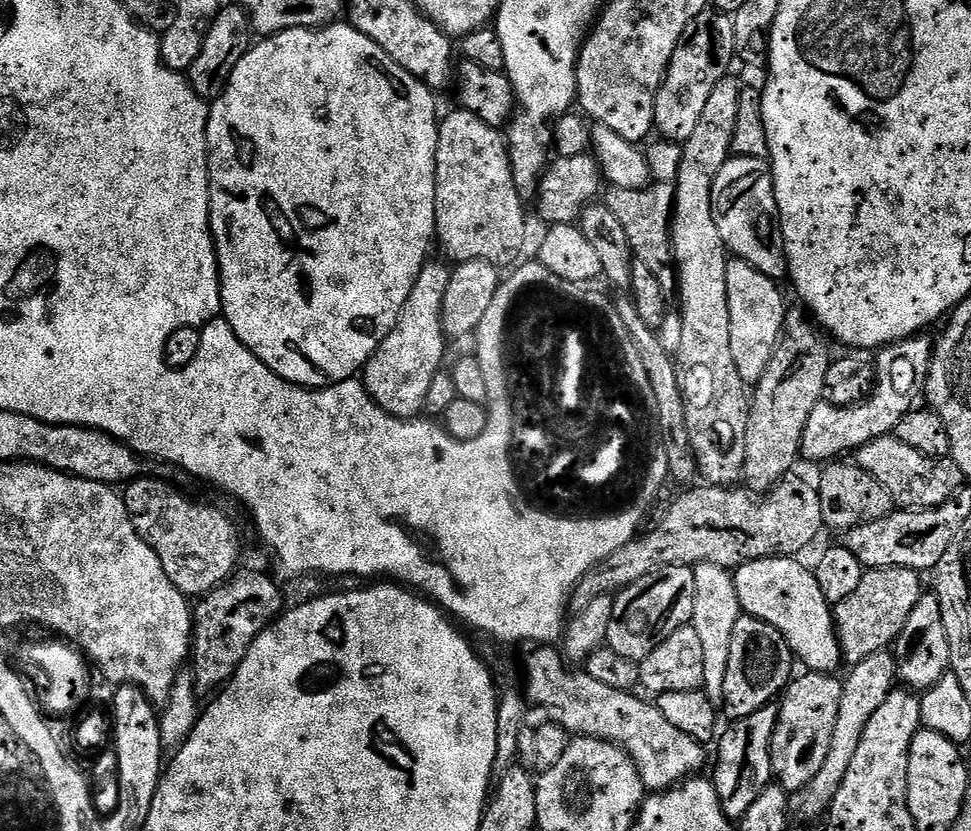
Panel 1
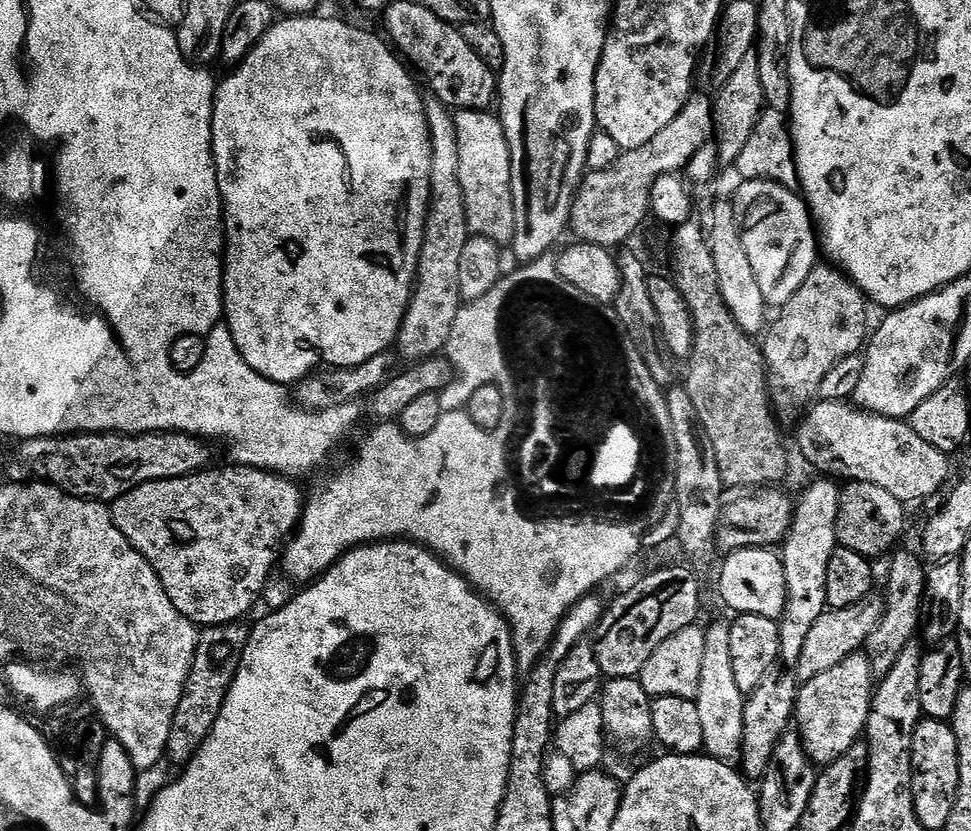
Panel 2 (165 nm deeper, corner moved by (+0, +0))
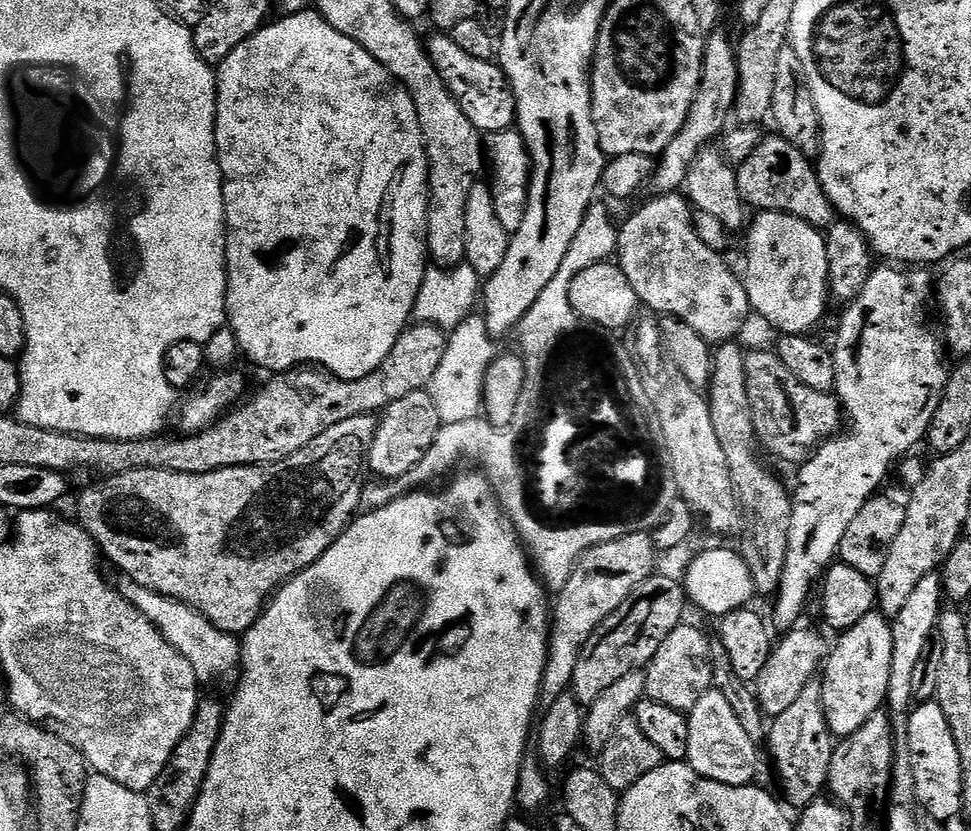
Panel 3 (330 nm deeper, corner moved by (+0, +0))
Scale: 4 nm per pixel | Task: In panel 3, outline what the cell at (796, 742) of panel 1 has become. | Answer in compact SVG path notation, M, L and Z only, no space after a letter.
M873 610L862 618L854 626L843 629L839 633L840 641L836 645L831 645L826 659L822 664L822 676L824 680L819 681L822 690L822 702L824 703L824 713L826 722L830 726L833 737L843 738L854 734L870 714L881 711L888 694L888 679L890 678L890 658L892 657L892 626L887 615Z

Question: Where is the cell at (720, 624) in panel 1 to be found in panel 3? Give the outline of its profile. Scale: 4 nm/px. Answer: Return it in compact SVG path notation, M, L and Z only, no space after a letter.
M704 692L692 711L687 713L687 717L690 726L690 746L686 762L694 771L714 782L730 786L750 784L757 779L755 776L758 744L743 730L733 707L720 692Z

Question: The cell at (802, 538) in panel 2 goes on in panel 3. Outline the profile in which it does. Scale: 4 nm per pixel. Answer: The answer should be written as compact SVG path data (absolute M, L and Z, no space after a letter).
M892 266L892 267L896 267L896 268L877 267L875 271L873 271L871 278L869 278L868 281L866 282L866 286L862 286L862 290L854 297L854 299L852 299L852 301L850 301L847 307L845 307L848 309L845 310L844 317L842 317L840 320L840 329L838 329L836 332L836 344L834 343L834 347L832 348L832 357L834 358L834 368L836 370L836 386L834 389L834 395L836 399L839 400L842 405L842 412L843 412L843 415L846 417L846 430L841 430L837 432L835 436L825 440L823 444L819 445L819 447L817 447L815 451L813 451L811 455L809 455L807 459L805 459L803 463L799 465L799 468L801 467L800 468L800 481L798 481L796 484L796 492L794 488L794 503L792 505L792 517L790 518L790 532L788 534L788 549L786 550L786 556L784 558L784 569L781 572L780 585L774 593L774 599L776 599L776 609L774 609L772 612L773 617L771 616L771 619L774 621L774 624L775 624L774 619L776 619L777 626L780 628L784 628L783 630L791 630L797 627L797 625L801 623L800 615L803 614L804 607L806 607L808 604L808 595L811 594L812 587L814 587L815 584L817 587L818 581L821 579L821 577L823 577L824 573L828 571L833 561L837 559L837 556L840 550L840 543L842 542L842 534L846 534L846 526L850 526L850 522L854 522L854 517L855 515L858 514L858 510L862 510L862 506L866 506L866 502L868 500L871 500L873 496L877 495L877 493L881 491L880 483L882 483L883 480L887 478L888 471L890 471L892 468L892 463L894 463L895 460L899 458L899 456L906 455L907 452L910 451L911 448L914 447L915 444L919 442L919 440L921 443L921 441L923 441L925 437L927 437L928 427L932 425L932 419L934 418L934 414L938 410L938 406L940 405L940 400L942 399L942 397L944 397L944 387L946 387L948 384L950 368L949 368L949 365L947 366L944 365L944 348L942 345L940 345L939 338L936 337L935 334L932 333L931 330L927 328L928 299L930 299L931 296L933 299L933 296L934 296L934 276L932 280L931 274L928 273L931 271L925 270L923 267L920 267L920 266Z

